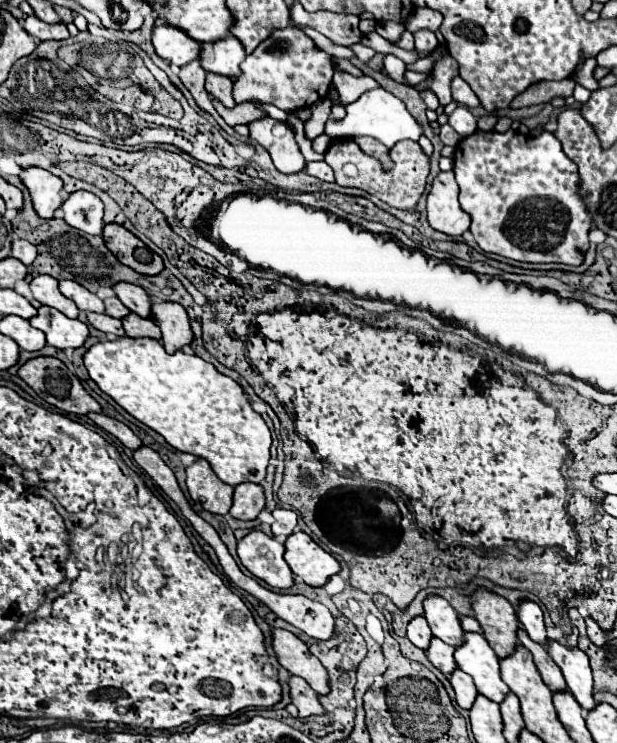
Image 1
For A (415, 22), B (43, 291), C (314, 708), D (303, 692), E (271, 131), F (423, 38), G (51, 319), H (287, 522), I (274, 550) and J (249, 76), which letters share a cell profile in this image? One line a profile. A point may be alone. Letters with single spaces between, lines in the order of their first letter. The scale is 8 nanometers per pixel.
A
B
C D
E
F
G
H
I
J

